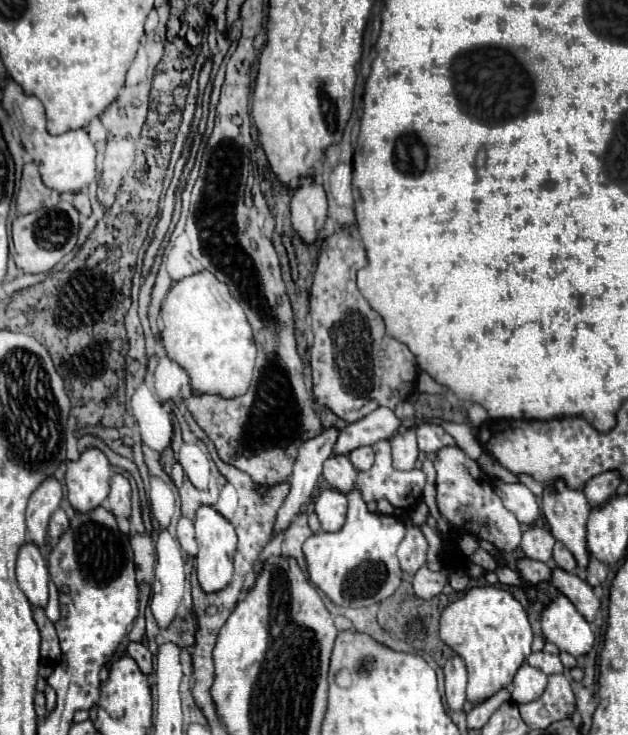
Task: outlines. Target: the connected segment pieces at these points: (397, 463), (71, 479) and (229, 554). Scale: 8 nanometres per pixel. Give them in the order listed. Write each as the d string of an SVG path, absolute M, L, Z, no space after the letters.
M409 429L405 433L397 433L391 437L391 451L393 451L393 467L407 471L415 467L419 449L417 449L417 439L415 431Z
M87 449L79 461L67 461L67 497L75 511L89 513L109 495L111 465L99 449Z
M203 505L197 509L197 515L195 515L195 533L197 533L197 545L199 545L199 553L195 557L197 581L205 593L217 593L233 581L233 555L237 549L235 529L221 513L217 513L213 507Z

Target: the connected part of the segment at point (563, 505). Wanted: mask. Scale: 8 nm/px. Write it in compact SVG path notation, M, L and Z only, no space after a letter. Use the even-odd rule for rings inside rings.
M563 481L557 483L557 491L543 493L543 513L551 527L551 533L561 541L577 559L577 565L585 569L589 565L587 551L587 517L589 503L581 491L567 489Z

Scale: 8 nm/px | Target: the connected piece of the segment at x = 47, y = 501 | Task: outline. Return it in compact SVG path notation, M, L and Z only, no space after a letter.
M51 477L51 479L43 481L43 485L29 499L29 505L27 505L27 535L29 535L29 541L35 543L39 549L43 549L45 543L47 543L49 517L53 515L55 509L59 509L61 497L63 497L61 483Z

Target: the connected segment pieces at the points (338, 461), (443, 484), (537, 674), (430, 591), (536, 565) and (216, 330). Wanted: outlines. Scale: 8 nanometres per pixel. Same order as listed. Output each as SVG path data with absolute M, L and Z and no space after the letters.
M329 457L323 465L323 477L333 489L341 493L349 493L355 489L357 471L351 465L349 457Z
M443 447L437 451L435 457L435 471L437 471L437 507L439 513L457 529L469 535L475 535L477 539L493 543L501 553L511 553L521 543L521 525L517 517L505 509L499 495L493 491L493 487L483 477L485 473L473 461L467 457L459 447Z
M523 663L513 677L511 699L513 699L513 703L535 701L535 697L541 697L545 687L547 687L547 675L539 669Z
M421 567L413 575L413 589L415 589L415 595L421 599L431 599L439 595L445 585L447 585L447 577L443 577L443 573L429 571L427 567Z
M519 559L517 569L521 571L521 577L531 585L551 581L551 573L553 573L553 567L549 567L549 563L531 561L531 559Z
M201 271L179 279L165 297L165 303L161 307L161 319L165 325L161 333L161 343L167 351L167 357L187 371L195 395L219 395L223 399L233 399L247 393L255 369L257 347L253 343L253 333L247 317L235 297L229 293L227 283L219 281L211 271Z

